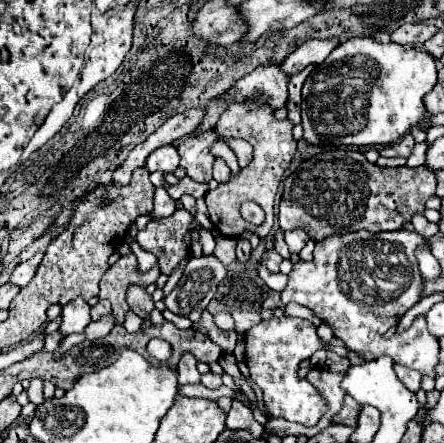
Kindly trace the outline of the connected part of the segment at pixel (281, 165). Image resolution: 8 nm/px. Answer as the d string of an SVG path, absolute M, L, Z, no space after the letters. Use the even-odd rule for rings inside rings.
M229 103L229 107L225 109L225 113L221 115L215 131L219 133L221 141L227 139L245 139L253 145L253 159L247 167L239 169L239 173L233 173L229 177L227 183L219 183L217 189L211 189L205 195L205 203L209 209L209 217L211 223L215 225L215 229L225 235L225 237L239 237L245 229L251 229L263 239L271 233L273 227L273 219L275 219L275 211L273 211L273 201L275 201L275 193L279 189L279 183L285 175L285 171L289 169L293 155L295 155L295 139L291 135L291 121L275 121L273 119L273 109L271 107L257 107L253 103L247 105L239 105L239 103ZM245 201L255 201L263 211L265 211L265 221L261 225L253 225L249 221L245 221L241 217L241 205Z

